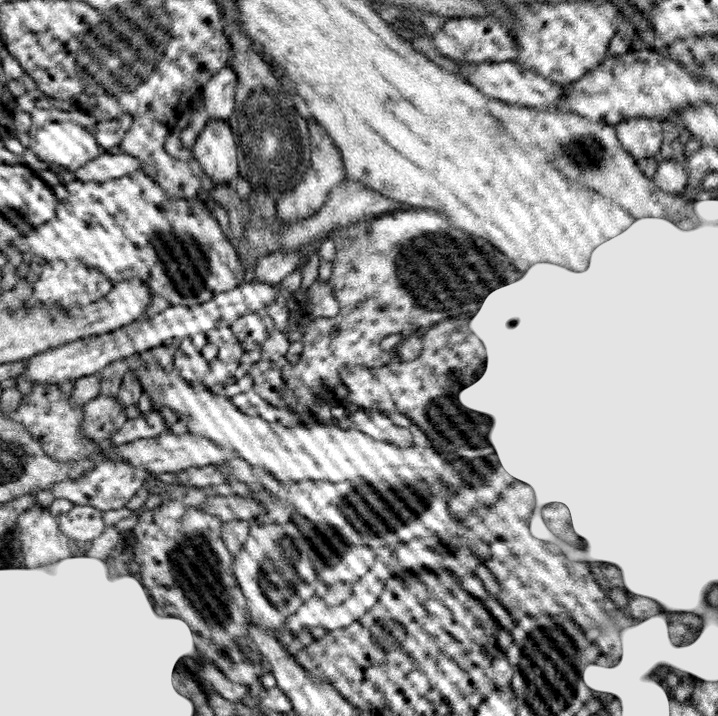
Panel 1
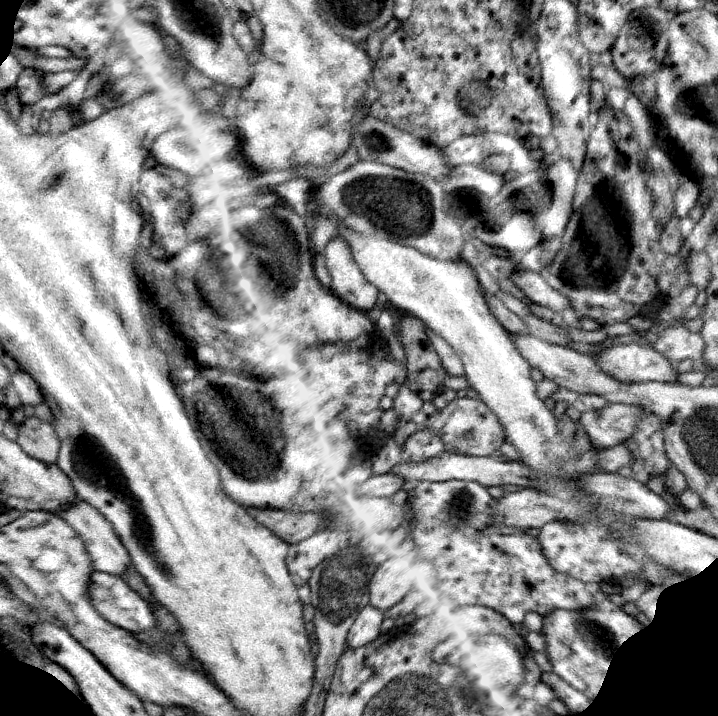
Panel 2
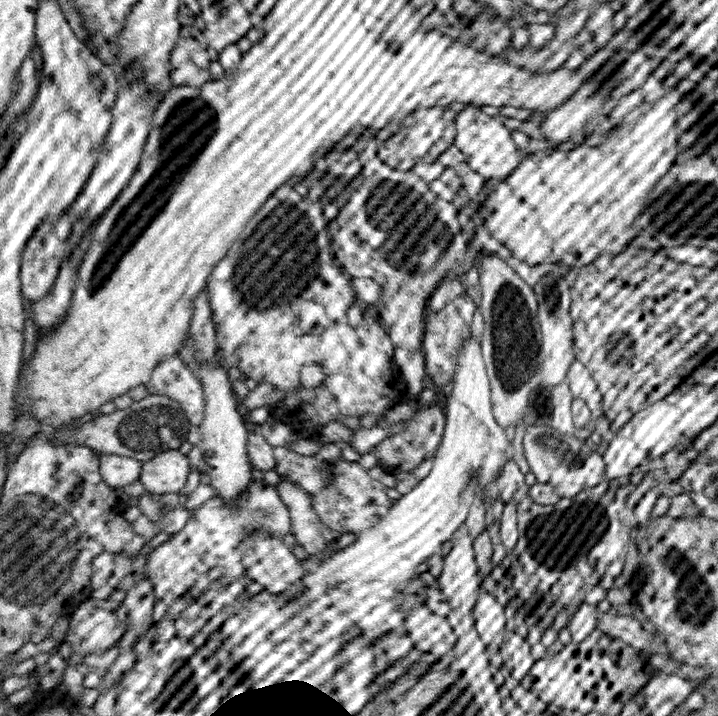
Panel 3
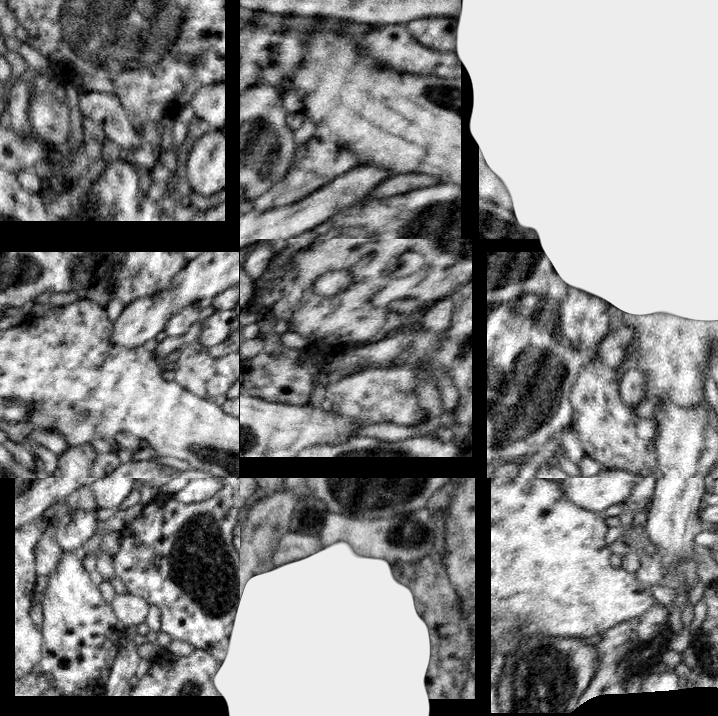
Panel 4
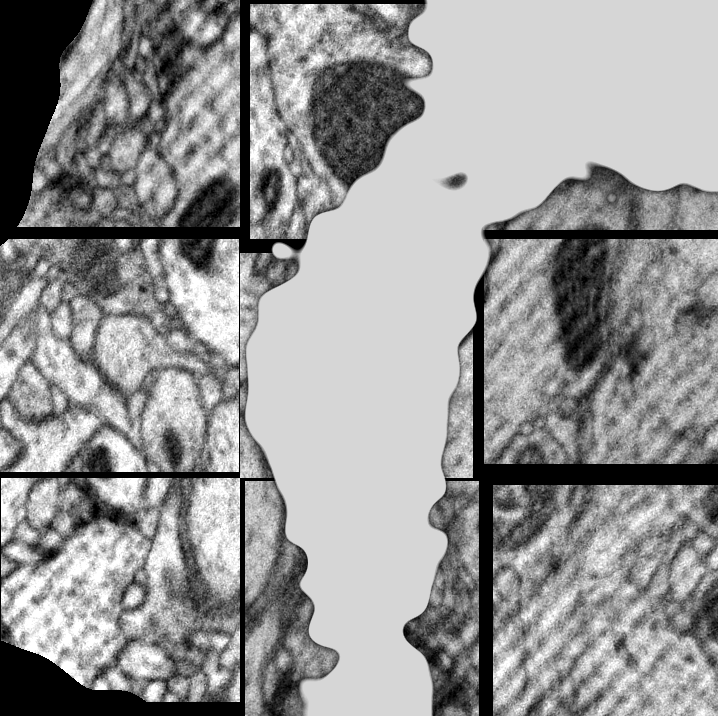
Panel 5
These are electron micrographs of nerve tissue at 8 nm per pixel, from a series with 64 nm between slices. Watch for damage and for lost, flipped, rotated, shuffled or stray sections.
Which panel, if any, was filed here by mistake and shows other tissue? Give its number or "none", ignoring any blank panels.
5

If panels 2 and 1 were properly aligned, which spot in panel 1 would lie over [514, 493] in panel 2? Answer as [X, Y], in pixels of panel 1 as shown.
[148, 309]

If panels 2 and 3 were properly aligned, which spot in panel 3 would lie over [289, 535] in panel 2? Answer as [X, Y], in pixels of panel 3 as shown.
[193, 356]

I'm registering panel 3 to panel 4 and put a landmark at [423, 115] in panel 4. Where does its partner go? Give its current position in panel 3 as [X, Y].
[124, 294]

